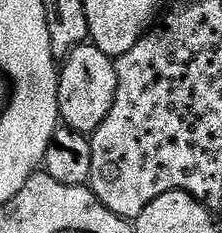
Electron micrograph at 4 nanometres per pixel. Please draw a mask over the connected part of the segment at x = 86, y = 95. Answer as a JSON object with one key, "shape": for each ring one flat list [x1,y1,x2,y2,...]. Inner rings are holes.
{"shape":[[92,42,76,46,61,61,58,74,58,114,65,127,93,134,108,118,108,110,112,110,112,102,116,102,116,63,104,50,100,50]]}

